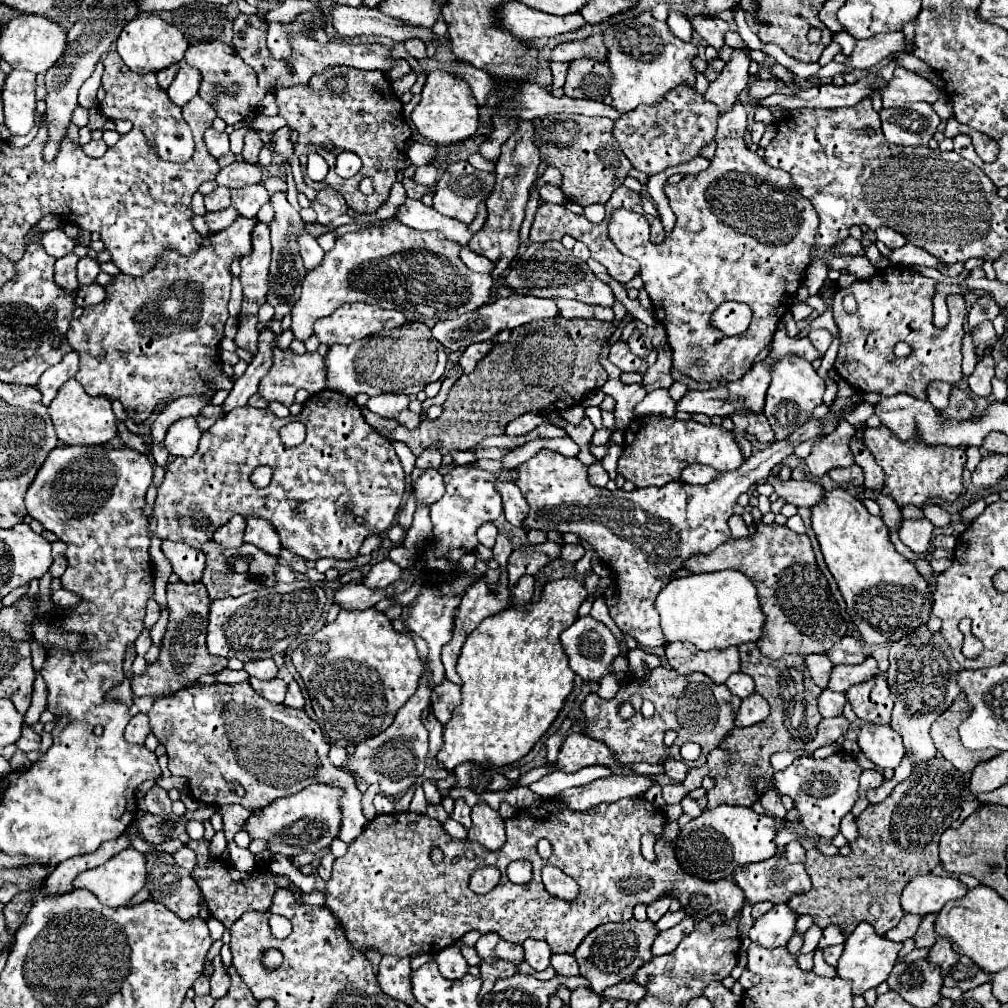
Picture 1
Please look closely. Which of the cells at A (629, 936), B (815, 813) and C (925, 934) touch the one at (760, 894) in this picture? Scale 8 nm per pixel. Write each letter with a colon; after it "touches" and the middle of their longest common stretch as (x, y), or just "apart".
A: apart
B: apart
C: apart

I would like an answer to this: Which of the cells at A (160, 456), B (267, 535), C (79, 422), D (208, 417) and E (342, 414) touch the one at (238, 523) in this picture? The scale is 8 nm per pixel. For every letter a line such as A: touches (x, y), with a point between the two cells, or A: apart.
A: apart
B: touches (244, 531)
C: apart
D: apart
E: touches (227, 522)

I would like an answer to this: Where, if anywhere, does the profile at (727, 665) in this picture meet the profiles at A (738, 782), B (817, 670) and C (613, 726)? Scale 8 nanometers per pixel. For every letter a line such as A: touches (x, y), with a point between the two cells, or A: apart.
A: touches (739, 658)
B: apart
C: touches (698, 672)

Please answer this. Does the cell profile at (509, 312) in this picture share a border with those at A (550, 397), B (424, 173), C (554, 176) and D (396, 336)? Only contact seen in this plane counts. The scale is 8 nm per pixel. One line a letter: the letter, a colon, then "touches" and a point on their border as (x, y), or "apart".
A: touches (523, 325)
B: apart
C: apart
D: touches (437, 340)

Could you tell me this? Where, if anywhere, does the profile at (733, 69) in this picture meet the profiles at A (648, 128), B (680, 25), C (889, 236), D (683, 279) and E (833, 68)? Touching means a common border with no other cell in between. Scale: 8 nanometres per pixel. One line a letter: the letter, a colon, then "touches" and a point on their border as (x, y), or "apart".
A: touches (711, 104)
B: apart
C: apart
D: touches (729, 110)
E: apart

